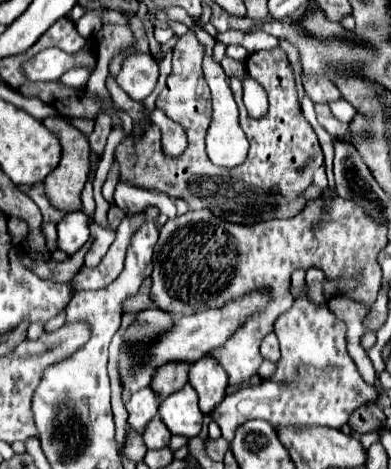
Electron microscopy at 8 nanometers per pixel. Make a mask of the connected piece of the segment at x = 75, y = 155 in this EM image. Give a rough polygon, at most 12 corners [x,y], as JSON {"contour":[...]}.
{"contour":[[67,119],[45,127],[61,143],[61,161],[45,177],[49,203],[81,211],[89,141]]}

